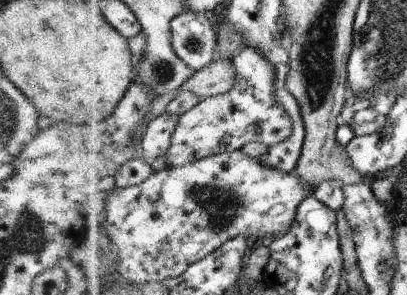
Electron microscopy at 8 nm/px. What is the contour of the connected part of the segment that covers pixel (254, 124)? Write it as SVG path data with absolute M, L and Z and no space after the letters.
M257 45L246 47L234 58L237 68L237 83L229 93L211 96L202 100L191 111L180 116L177 131L172 137L172 146L167 153L167 161L170 167L183 167L193 161L201 161L213 155L234 153L244 149L249 142L262 141L265 145L277 145L281 141L287 141L293 137L295 123L293 117L287 113L287 107L277 101L277 67L269 57L265 57L265 51Z

